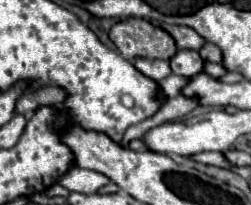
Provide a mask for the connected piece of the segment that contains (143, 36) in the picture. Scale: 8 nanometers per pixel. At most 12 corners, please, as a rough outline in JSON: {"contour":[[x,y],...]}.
{"contour":[[146,19],[114,23],[110,39],[128,61],[170,59],[174,39]]}

